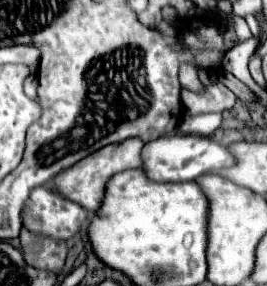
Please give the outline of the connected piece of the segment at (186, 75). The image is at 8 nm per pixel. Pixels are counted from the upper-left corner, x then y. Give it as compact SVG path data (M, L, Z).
M181 65L181 75L179 75L179 79L181 79L181 85L183 85L185 89L189 89L189 91L201 91L201 89L203 89L201 81L197 79L195 67L185 67L185 65Z

